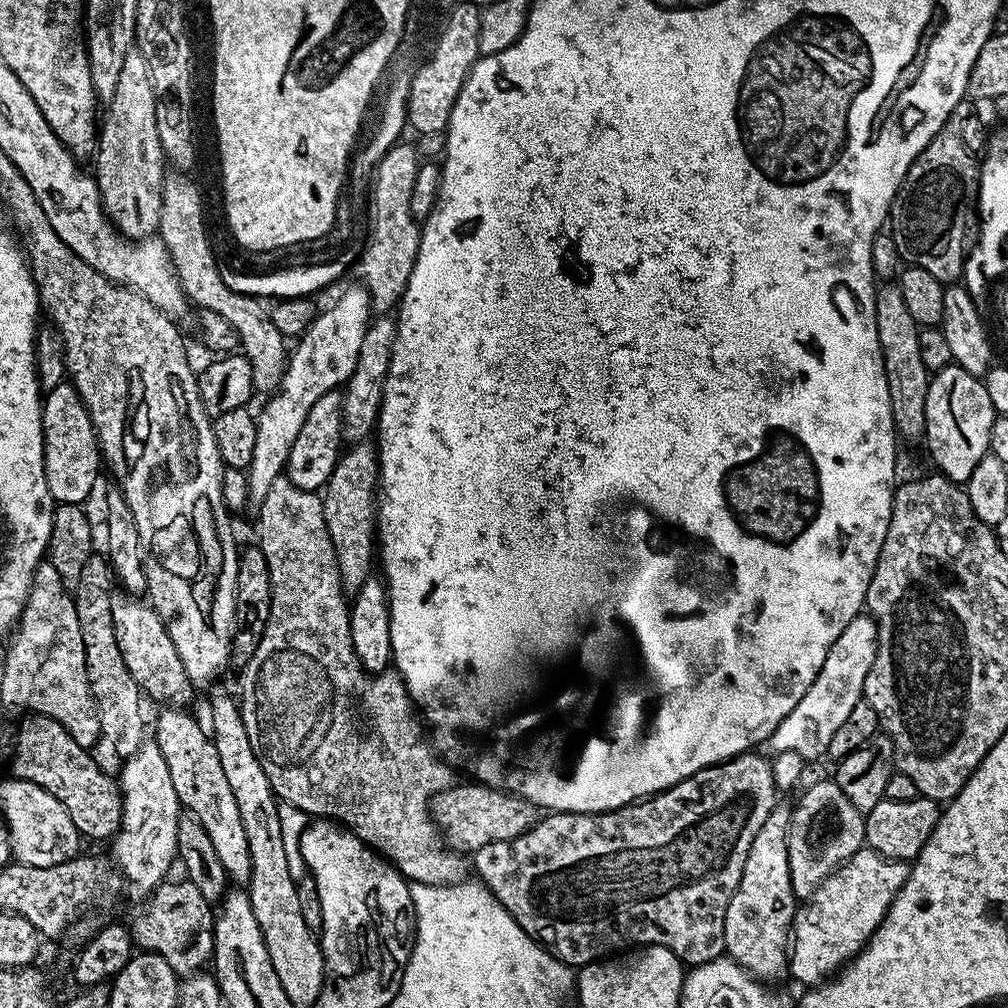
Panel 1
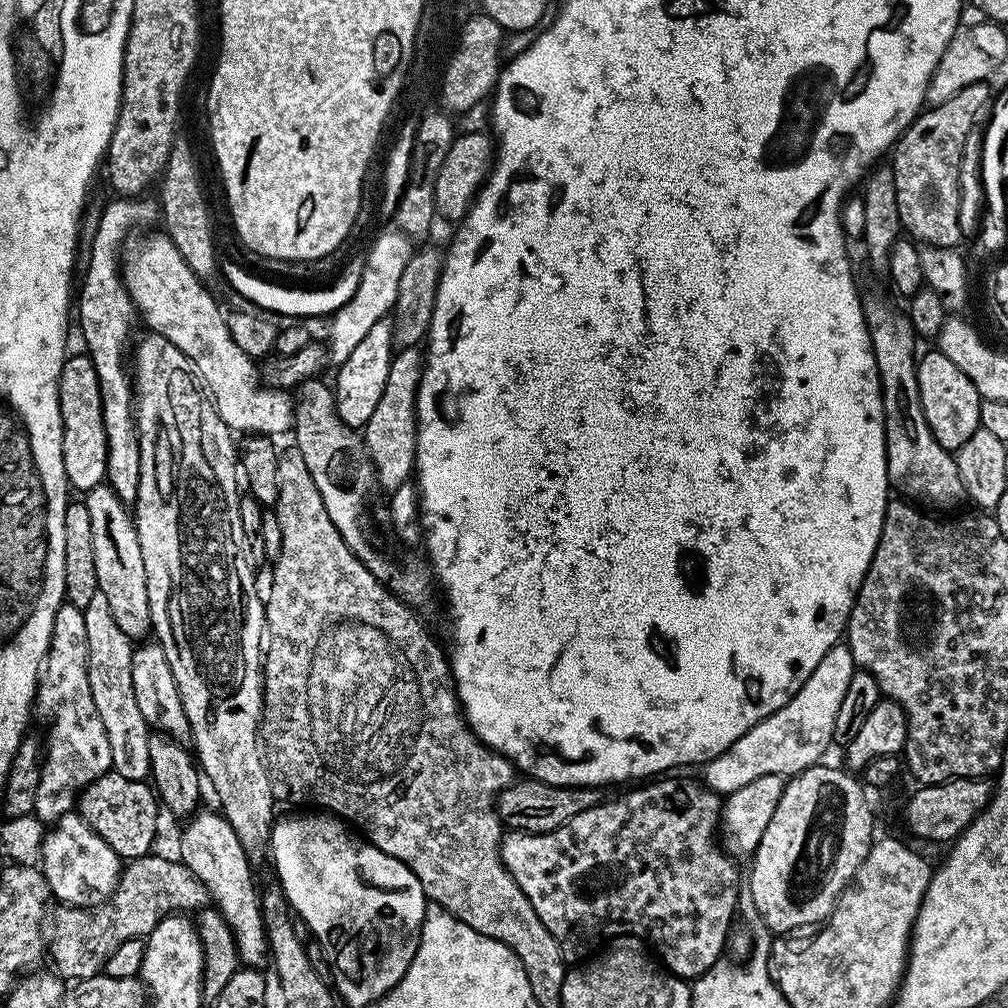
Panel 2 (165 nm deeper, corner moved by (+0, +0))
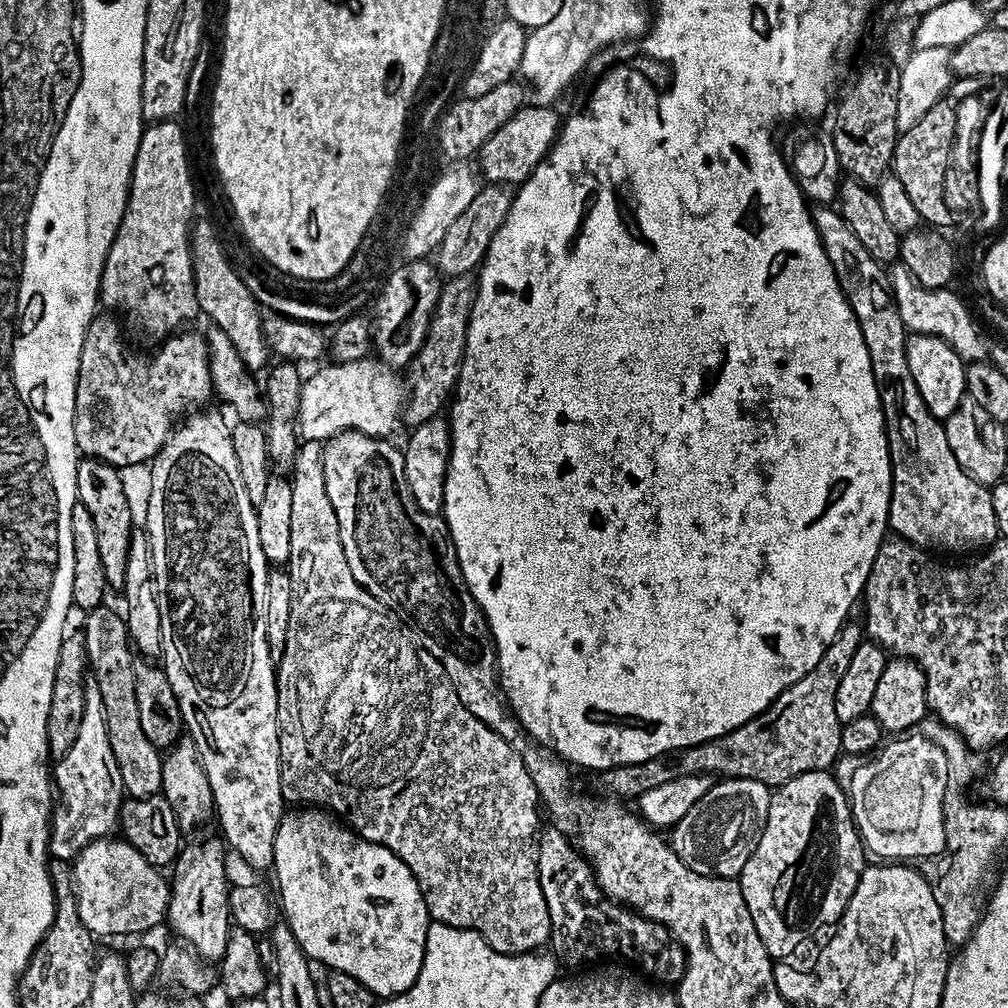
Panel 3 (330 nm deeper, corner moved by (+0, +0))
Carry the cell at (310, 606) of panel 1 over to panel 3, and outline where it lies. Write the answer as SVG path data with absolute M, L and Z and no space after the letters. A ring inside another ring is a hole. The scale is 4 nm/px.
M304 440L304 441L303 441L303 443L301 443L301 444L300 444L300 445L299 445L299 447L297 447L297 450L296 450L296 461L295 461L295 462L294 462L294 466L293 466L293 467L292 467L292 471L291 471L291 473L290 473L290 479L291 479L291 481L292 481L292 497L291 497L291 498L290 498L290 558L289 558L289 559L288 559L288 562L287 562L287 565L286 565L286 571L287 571L287 574L288 574L288 576L289 576L289 578L290 578L290 582L291 582L291 583L292 583L292 611L291 611L291 612L290 612L290 622L289 622L289 630L294 630L294 632L300 632L300 634L306 634L306 636L320 636L320 632L346 632L346 638L350 638L350 642L352 642L352 640L354 640L354 636L356 636L356 632L360 632L360 634L362 634L362 638L358 638L358 642L356 642L356 646L358 646L358 648L338 648L338 658L340 658L340 668L338 668L338 670L350 670L350 672L334 672L334 674L336 674L336 676L338 676L338 682L334 682L334 684L340 684L340 686L330 686L330 688L326 688L326 690L324 690L324 692L322 692L322 696L320 696L320 698L326 698L326 700L314 700L314 702L312 702L312 704L310 704L310 706L308 706L308 708L296 708L296 699L295 699L295 680L296 680L296 676L306 676L306 674L308 674L308 672L310 672L310 662L316 662L316 654L320 654L320 650L318 650L318 652L314 652L314 650L308 650L308 654L306 654L306 658L304 658L304 660L302 660L302 666L300 666L300 674L296 674L296 668L292 668L292 676L288 676L288 660L279 660L279 661L278 661L278 667L277 667L277 670L276 670L276 697L277 697L277 698L278 698L278 710L277 710L277 711L276 711L276 722L277 722L277 725L278 725L278 731L279 731L279 734L280 734L280 792L281 792L281 794L282 794L282 795L283 795L283 796L284 796L284 799L285 799L285 801L287 801L287 803L288 803L288 804L289 804L289 805L292 805L292 806L323 806L323 807L324 807L324 808L325 808L325 809L328 809L328 810L332 810L332 809L335 809L335 807L334 807L334 806L336 806L336 805L338 805L338 804L342 804L342 803L344 803L344 802L345 802L345 800L346 800L346 795L348 795L348 796L353 796L353 798L354 798L354 799L356 799L356 800L358 800L358 804L357 804L357 806L356 806L356 809L354 809L354 810L353 810L353 812L352 812L352 820L351 820L351 819L350 819L350 827L351 827L351 829L352 829L352 831L353 831L353 832L355 832L355 833L356 833L356 835L358 835L358 836L360 836L360 837L362 837L362 839L363 839L363 840L369 840L369 842L370 842L370 843L372 843L372 844L381 844L381 846L383 846L383 848L388 848L388 849L389 849L389 850L390 850L390 851L391 851L391 852L393 852L393 854L395 854L395 855L396 855L396 857L398 857L398 859L399 859L399 860L400 860L400 861L401 861L401 862L403 862L403 864L405 864L405 865L406 865L406 866L407 866L407 867L408 867L408 869L409 869L409 870L411 870L411 871L412 871L412 873L413 873L413 874L414 874L414 878L415 878L415 879L416 879L416 881L418 881L418 882L419 882L419 883L420 883L420 886L421 886L421 888L423 888L423 889L424 889L424 901L425 901L425 902L426 902L426 906L427 906L427 907L428 907L428 915L429 915L429 917L431 917L431 919L432 919L432 920L433 920L433 921L435 921L435 923L438 923L438 924L449 924L449 925L450 925L450 926L454 926L454 927L455 927L455 928L469 928L469 929L470 929L470 930L471 930L471 932L479 932L479 933L480 933L480 937L481 937L481 938L483 938L483 940L485 940L485 941L486 941L486 942L487 942L487 943L488 943L488 945L489 945L489 946L490 946L490 947L492 947L492 949L494 949L494 951L495 951L495 952L504 952L504 953L505 953L505 954L507 954L507 955L508 955L508 956L523 956L523 955L525 955L525 954L532 954L532 953L535 953L535 952L536 952L536 951L537 951L537 950L540 950L540 949L543 949L543 948L540 948L540 947L542 947L542 946L543 946L543 944L544 944L544 947L545 947L545 945L547 945L547 944L548 944L548 943L549 943L549 941L551 941L551 938L552 938L552 923L551 923L551 922L550 922L550 910L549 910L549 909L548 909L548 907L547 907L547 906L546 906L546 898L545 898L545 897L544 897L544 895L543 895L543 894L542 894L542 882L541 882L541 881L540 881L540 875L539 875L539 874L538 874L538 862L537 862L537 861L536 861L536 845L537 845L537 843L538 843L538 833L539 833L539 832L540 832L540 831L541 831L541 828L542 828L542 823L541 823L541 824L540 824L540 816L541 816L541 817L542 817L542 805L541 805L541 802L540 802L540 795L539 795L539 794L538 794L538 790L537 790L537 789L536 789L536 787L535 787L535 786L534 786L534 778L530 778L530 770L526 770L526 766L525 766L525 765L524 765L524 763L523 763L523 762L522 762L522 758L521 758L521 757L520 757L520 756L519 756L519 754L517 754L517 752L516 752L516 751L515 751L515 750L514 750L514 746L510 746L510 742L506 742L506 738L502 738L502 737L501 737L501 736L499 736L499 734L497 734L497 733L496 733L496 732L495 732L495 731L494 731L494 730L490 730L490 729L489 729L489 728L488 728L488 727L486 727L486 726L485 726L485 724L484 724L484 723L483 723L483 722L482 722L482 721L481 721L481 720L479 720L479 719L478 719L478 718L474 718L474 714L470 714L470 710L466 710L466 706L462 706L462 698L458 698L458 694L457 694L457 693L456 693L456 691L455 691L455 690L454 690L454 686L453 686L453 685L452 685L452 683L451 683L451 682L450 682L450 678L449 678L449 677L448 677L448 675L447 675L447 674L446 674L446 670L445 670L445 669L444 669L444 667L442 667L442 665L440 665L440 664L439 664L439 662L437 662L437 661L436 661L436 660L435 660L435 658L433 658L433 656L431 656L431 655L430 655L430 654L429 654L429 653L428 653L428 651L426 651L426 650L425 650L425 648L421 648L421 647L420 647L420 645L419 645L419 643L417 643L417 641L416 641L416 640L415 640L415 639L413 639L413 637L412 637L412 636L411 636L411 635L410 635L410 632L409 632L409 629L408 629L408 628L407 628L407 627L405 627L405 625L404 625L404 624L403 624L403 623L401 623L401 621L400 621L400 620L399 620L399 619L397 619L397 617L396 617L396 616L395 616L395 615L394 615L394 614L393 614L393 613L392 613L392 612L391 612L391 611L389 611L389 609L388 609L388 608L386 608L386 607L384 607L384 605L380 605L380 603L379 603L379 602L378 602L378 598L374 598L374 597L373 597L373 596L372 596L372 595L371 595L371 594L369 594L369 592L368 592L368 591L366 591L366 590L365 590L365 589L364 589L364 588L363 588L363 587L362 587L362 585L360 585L360 584L359 584L359 583L358 583L358 582L357 582L357 580L356 580L356 579L355 579L355 578L354 578L354 574L353 574L353 572L351 572L351 570L350 570L350 562L346 562L346 550L342 550L342 542L341 542L341 541L340 541L340 531L339 531L339 530L338 530L338 518L337 518L337 517L336 517L336 515L335 515L335 514L334 514L334 506L330 506L330 498L329 498L329 497L328 497L328 496L327 496L327 494L326 494L326 474L325 474L325 473L324 473L324 444L323 444L323 443L321 443L321 441L319 441L319 440ZM320 596L344 596L344 600L360 600L360 604L368 604L368 606L366 606L366 608L364 608L364 606L354 606L354 604L348 604L348 602L314 602L314 604L312 604L312 600L320 600Z

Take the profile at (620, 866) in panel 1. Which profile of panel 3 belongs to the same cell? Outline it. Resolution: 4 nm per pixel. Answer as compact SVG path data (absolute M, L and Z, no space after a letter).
M545 827L539 833L536 861L542 882L542 894L550 910L550 948L553 948L551 951L555 959L561 965L569 964L572 967L569 969L576 970L581 966L591 965L588 963L599 956L608 956L611 952L620 951L622 955L629 956L634 963L641 964L649 977L657 976L652 978L657 981L665 980L660 981L665 985L672 984L668 986L679 985L684 977L686 957L683 946L672 937L672 931L652 920L645 920L643 916L627 907L609 900L596 885L592 866L580 855L575 843L559 827L551 827Z

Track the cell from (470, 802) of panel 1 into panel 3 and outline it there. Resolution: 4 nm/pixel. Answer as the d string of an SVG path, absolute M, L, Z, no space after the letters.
M859 619L845 623L836 641L818 658L818 666L810 670L794 686L786 689L764 712L753 720L730 730L713 740L694 746L675 748L666 754L646 758L646 762L621 764L619 768L606 768L599 773L601 793L621 801L635 801L648 790L657 789L676 778L687 775L706 775L713 778L757 780L769 786L779 786L798 778L798 774L831 769L832 763L842 756L838 714L834 710L834 698L854 650L865 639L866 629Z

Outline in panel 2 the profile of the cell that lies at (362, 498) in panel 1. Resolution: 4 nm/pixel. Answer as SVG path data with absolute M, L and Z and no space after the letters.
M419 347L403 348L392 358L390 374L386 374L386 390L370 414L370 422L362 429L364 449L372 459L376 477L385 493L409 483L416 467L416 391L424 373L424 357Z

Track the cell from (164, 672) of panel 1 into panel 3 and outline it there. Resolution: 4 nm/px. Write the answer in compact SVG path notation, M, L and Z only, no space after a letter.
M84 458L76 465L76 494L78 502L90 510L94 518L94 531L98 534L98 554L102 557L102 566L106 574L109 589L120 590L126 578L126 562L130 554L132 508L128 505L128 492L120 481L121 473L104 460Z

